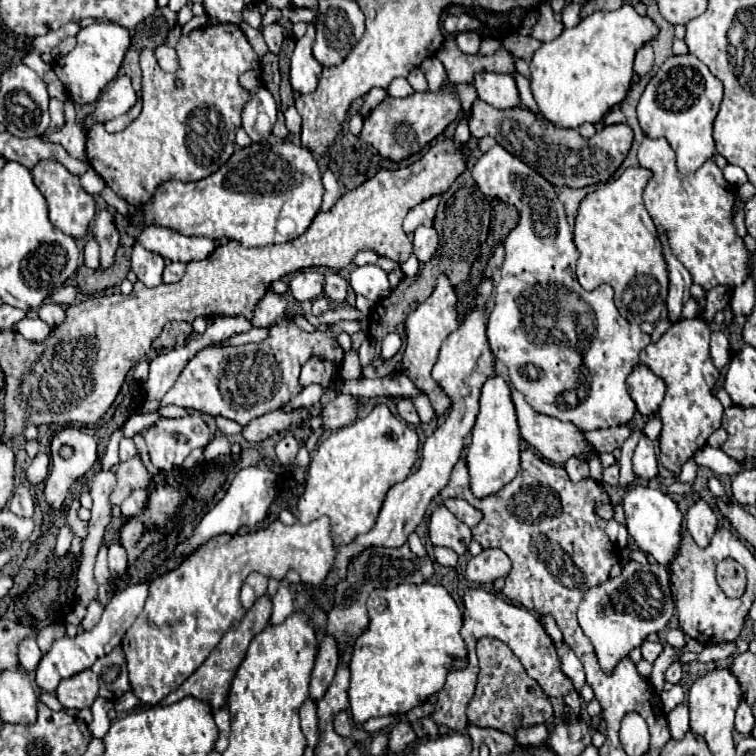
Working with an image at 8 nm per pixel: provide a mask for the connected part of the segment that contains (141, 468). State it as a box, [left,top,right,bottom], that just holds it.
[110,453,150,505]

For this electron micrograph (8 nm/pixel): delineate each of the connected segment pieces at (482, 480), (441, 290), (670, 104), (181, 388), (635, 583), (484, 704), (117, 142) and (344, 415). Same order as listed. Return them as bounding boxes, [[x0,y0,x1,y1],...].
[[466,375,520,497],[402,275,460,415],[638,55,722,173],[160,319,369,425],[578,561,674,675],[468,637,552,735],[86,23,258,205],[322,393,358,431]]

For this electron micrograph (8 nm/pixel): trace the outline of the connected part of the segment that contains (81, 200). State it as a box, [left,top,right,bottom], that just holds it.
[34,159,96,239]

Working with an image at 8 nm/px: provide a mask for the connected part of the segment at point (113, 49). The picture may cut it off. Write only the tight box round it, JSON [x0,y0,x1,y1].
[52,23,130,103]

